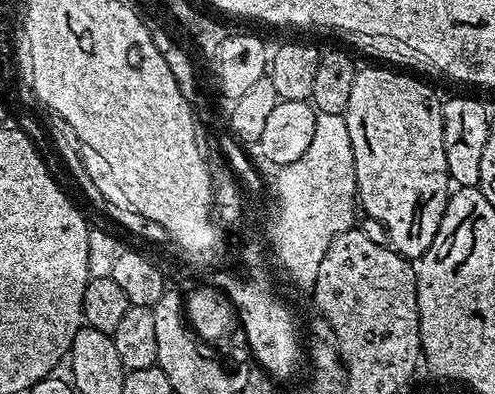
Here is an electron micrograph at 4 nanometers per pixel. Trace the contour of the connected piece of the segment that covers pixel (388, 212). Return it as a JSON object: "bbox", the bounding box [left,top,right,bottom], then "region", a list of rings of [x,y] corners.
{"bbox":[341,66,453,268],"region":[[[375,66],[356,69],[349,84],[349,96],[345,96],[345,104],[341,107],[355,189],[356,215],[379,229],[382,245],[408,268],[419,263],[431,249],[431,241],[447,206],[447,197],[453,189],[443,151],[440,109],[440,99],[435,99],[434,92],[421,79],[411,74],[378,70]]]}

